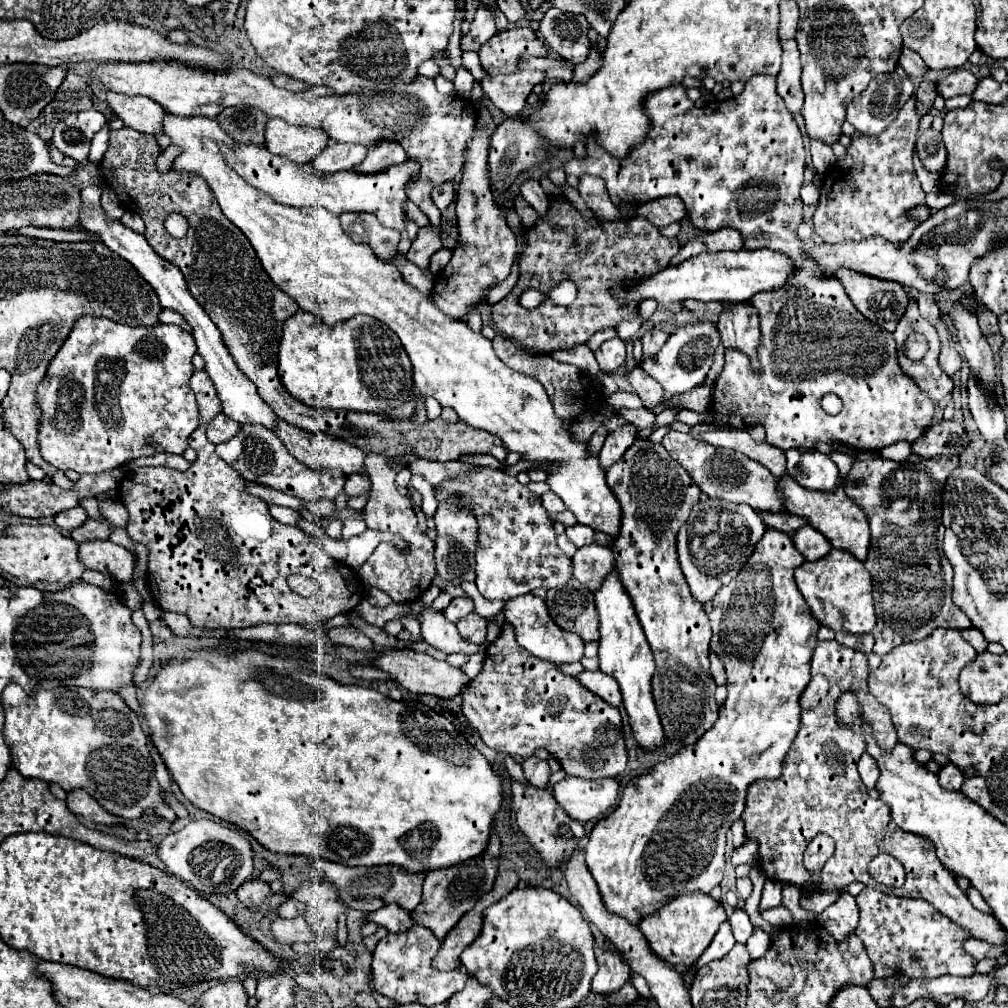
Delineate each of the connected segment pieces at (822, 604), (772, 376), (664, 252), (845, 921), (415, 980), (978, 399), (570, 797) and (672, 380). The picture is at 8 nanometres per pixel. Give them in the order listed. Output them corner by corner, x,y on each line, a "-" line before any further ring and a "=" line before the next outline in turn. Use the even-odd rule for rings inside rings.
833,550
815,562
803,562
795,568
795,582
799,592
803,594
807,606
811,608
813,618
835,630
849,634
865,634
875,626
875,610
873,610
873,582
871,574
863,566
863,562
855,560
849,552
=
799,272
791,288
783,288
783,292
759,292
759,296
753,296
749,302
761,316
757,350
761,374
751,374
747,354
733,348
725,350
725,368
713,384
713,422
691,426
695,440
711,430
753,428
761,424
767,432
765,440
781,450
811,450
821,442
839,442
853,452
877,452
899,440
915,442
923,430
931,426
933,402
923,396
913,380
899,368
893,334
861,316
839,280
819,280
819,276
811,276
811,272
-
829,392
837,394
843,402
843,410
835,416
821,410
821,398
=
551,198
551,208
545,216
537,218
537,224
531,228
525,228
525,250
519,256
519,278
515,288
493,308
493,322
495,328
505,336
515,340
519,346
535,350
539,354
547,354
553,350
565,350
579,344
585,344
587,338
593,332
599,332
603,328
615,328
623,320
631,320
639,316
637,306
621,304
615,296
611,296
611,288
615,284
631,284
631,280
639,280
645,276
653,276
667,268
669,260
679,252
679,242
675,238
665,238
659,228
655,228
649,220
643,220
643,216
635,218
621,218
621,220
605,220
591,218
585,220
581,212
565,198
-
563,280
571,280
577,286
577,300
573,306
555,306
555,304
539,304
533,310
527,310
519,304
519,296
535,288
549,296
549,292
=
841,892
839,898
817,914
817,924
827,928
837,940
843,940
849,932
853,932
859,924
859,906
849,892
=
415,924
413,928
397,934
389,934
379,940
377,948
373,950
373,976
375,988
379,994
395,1000
397,1004
445,1004
453,994
465,988
469,974
461,970
453,972
439,972
431,968
431,958
437,954
441,940
425,926
=
969,376
969,408
971,414
977,422
977,428
981,432
981,436
991,444
991,450
997,452
997,444
1005,440
1007,434
1007,426
1005,426
1005,414
1003,408
991,408
991,404
987,404
983,400
983,392
979,392
979,384
975,380
975,376
=
565,776
553,786
557,804
575,820
589,822
601,818
617,804
619,784
613,778
585,780
=
699,322
695,326
683,326
667,340
667,344
659,350
659,354
655,358
651,358
651,360
645,358
641,368
649,376
653,376
667,394
689,392
705,380
705,376
711,368
713,352
717,348
717,344
719,344
719,332
713,322

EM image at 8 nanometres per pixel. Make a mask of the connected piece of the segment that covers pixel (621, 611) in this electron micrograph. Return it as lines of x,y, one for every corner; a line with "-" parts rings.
613,570
607,580
601,582
601,586
595,590
595,606
599,614
599,670
613,676
619,682
623,704
629,714
629,722
633,726
635,740
645,748
653,750
663,746
663,728
657,714
657,708
653,704
651,696
651,676
655,672
655,662
651,648
643,636
643,628
635,616
635,606
623,588
617,570

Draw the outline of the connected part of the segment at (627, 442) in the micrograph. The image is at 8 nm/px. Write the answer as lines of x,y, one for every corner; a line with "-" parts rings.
623,424
623,426
619,426
615,432
611,432
607,436
607,440
605,440
605,444
603,444
601,452
599,452
599,458
601,458
603,466
605,466
605,470
623,456
623,452
633,444
637,432
639,432
639,428
635,424

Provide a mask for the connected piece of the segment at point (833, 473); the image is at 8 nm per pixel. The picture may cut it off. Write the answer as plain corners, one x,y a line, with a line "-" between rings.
785,452
787,456
787,474
799,482
803,488
809,490
819,490
819,492
835,492
839,486
845,486
849,482
849,478
839,474
837,464
823,452

